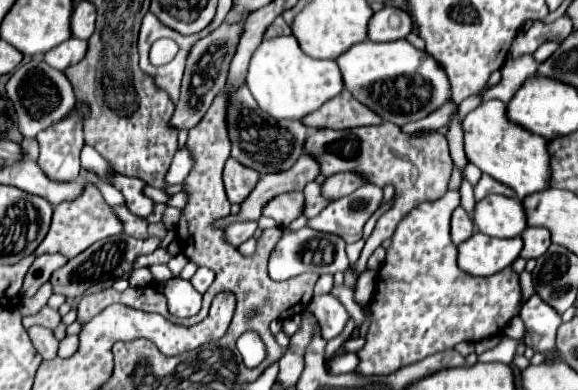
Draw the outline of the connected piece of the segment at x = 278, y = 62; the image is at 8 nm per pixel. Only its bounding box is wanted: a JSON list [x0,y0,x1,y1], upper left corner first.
[246,35,344,119]

